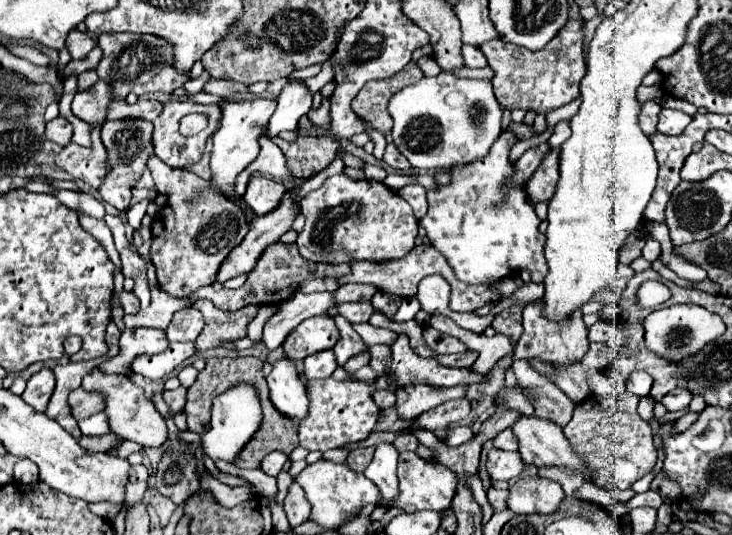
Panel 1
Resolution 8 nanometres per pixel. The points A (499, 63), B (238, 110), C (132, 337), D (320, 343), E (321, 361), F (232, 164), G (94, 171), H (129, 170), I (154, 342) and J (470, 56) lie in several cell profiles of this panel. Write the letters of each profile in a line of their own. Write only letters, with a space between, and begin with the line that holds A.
A
B F
C I
D
E
G
H
J

